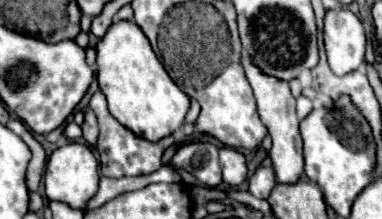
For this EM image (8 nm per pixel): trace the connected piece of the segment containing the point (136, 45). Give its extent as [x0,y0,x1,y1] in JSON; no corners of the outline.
[97,20,189,140]

